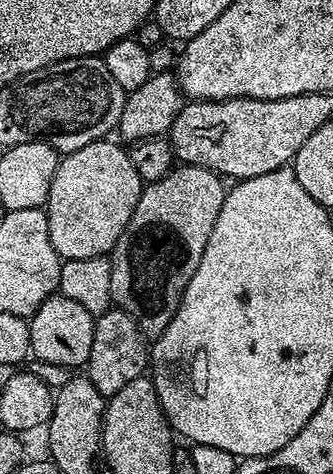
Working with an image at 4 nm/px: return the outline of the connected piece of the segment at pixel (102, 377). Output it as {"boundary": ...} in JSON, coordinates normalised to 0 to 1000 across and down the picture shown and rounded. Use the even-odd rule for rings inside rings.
{"boundary":[[[333,652],[291,667],[276,703],[276,745],[252,770],[258,797],[288,812],[288,821],[312,838],[360,829],[384,804],[429,797],[444,774],[444,715],[414,692],[414,679],[363,652]]]}

